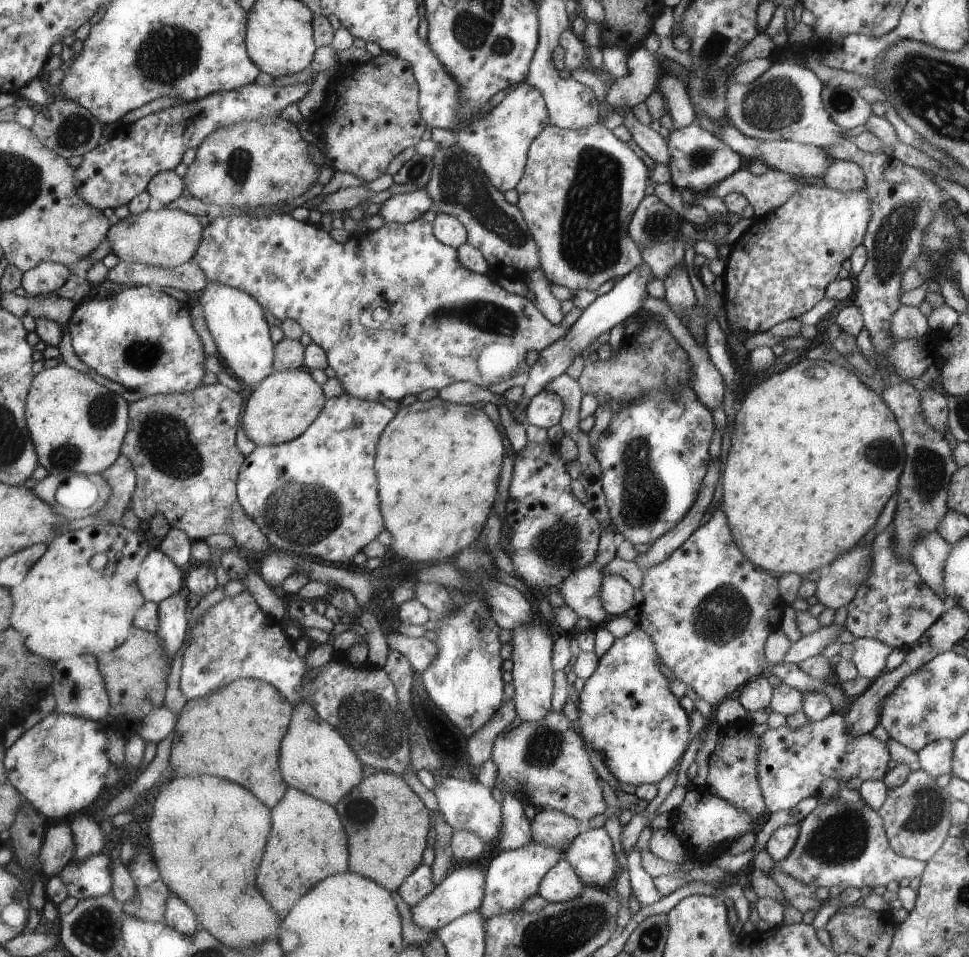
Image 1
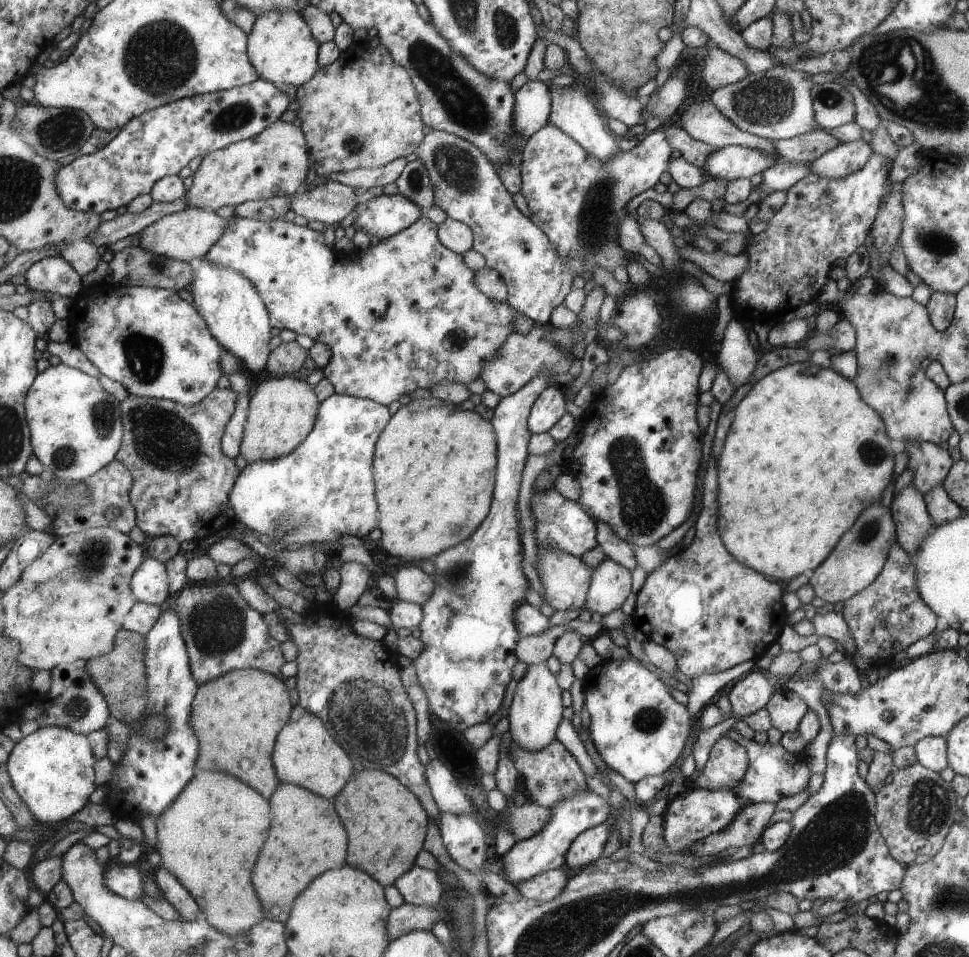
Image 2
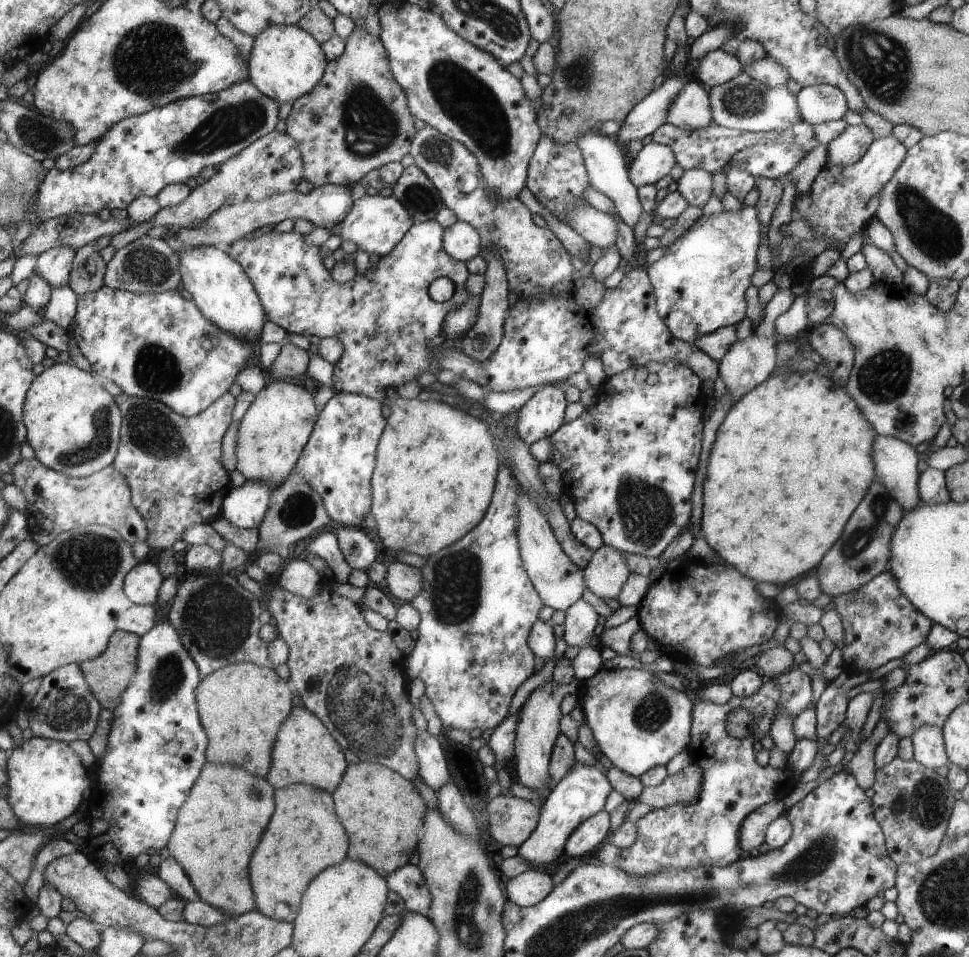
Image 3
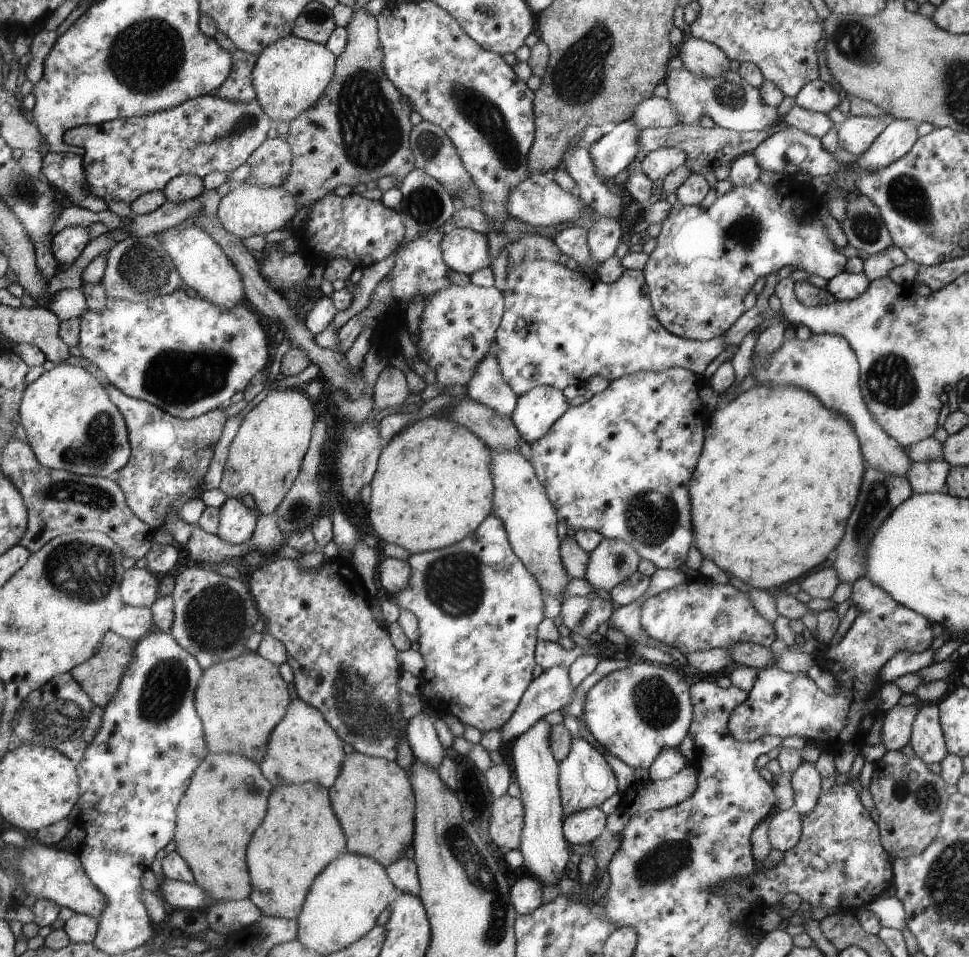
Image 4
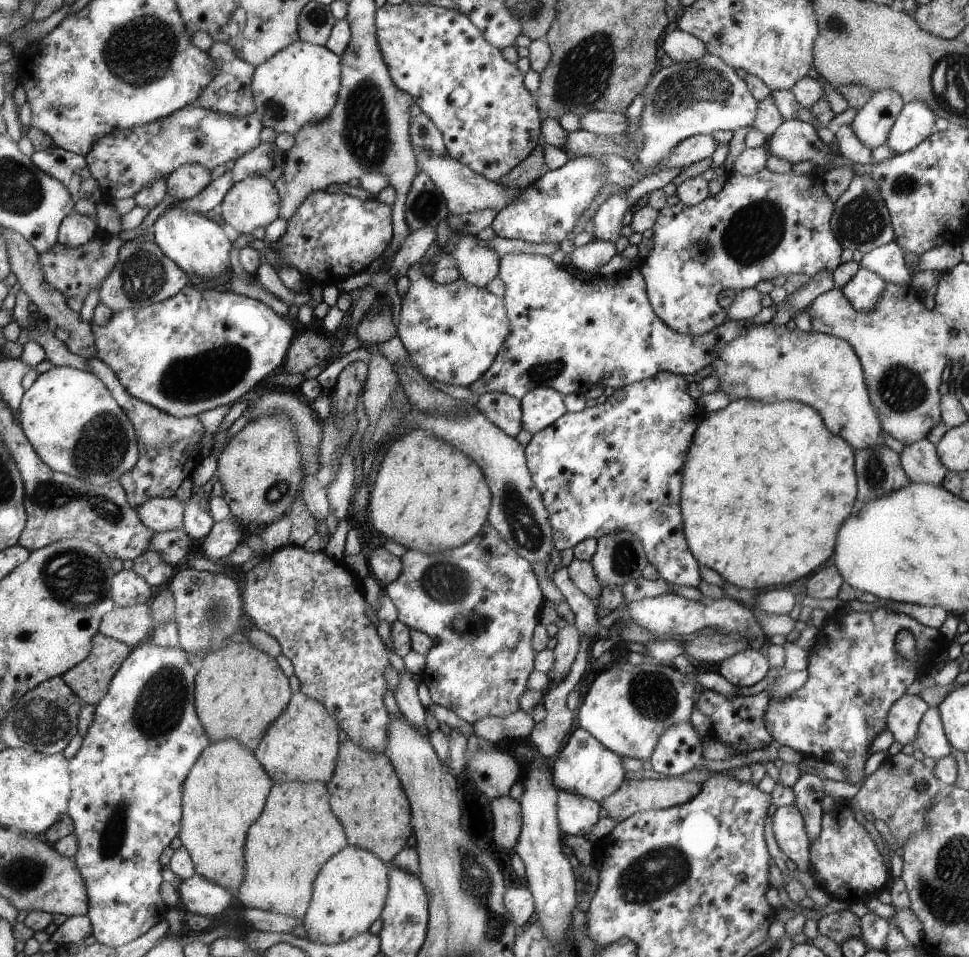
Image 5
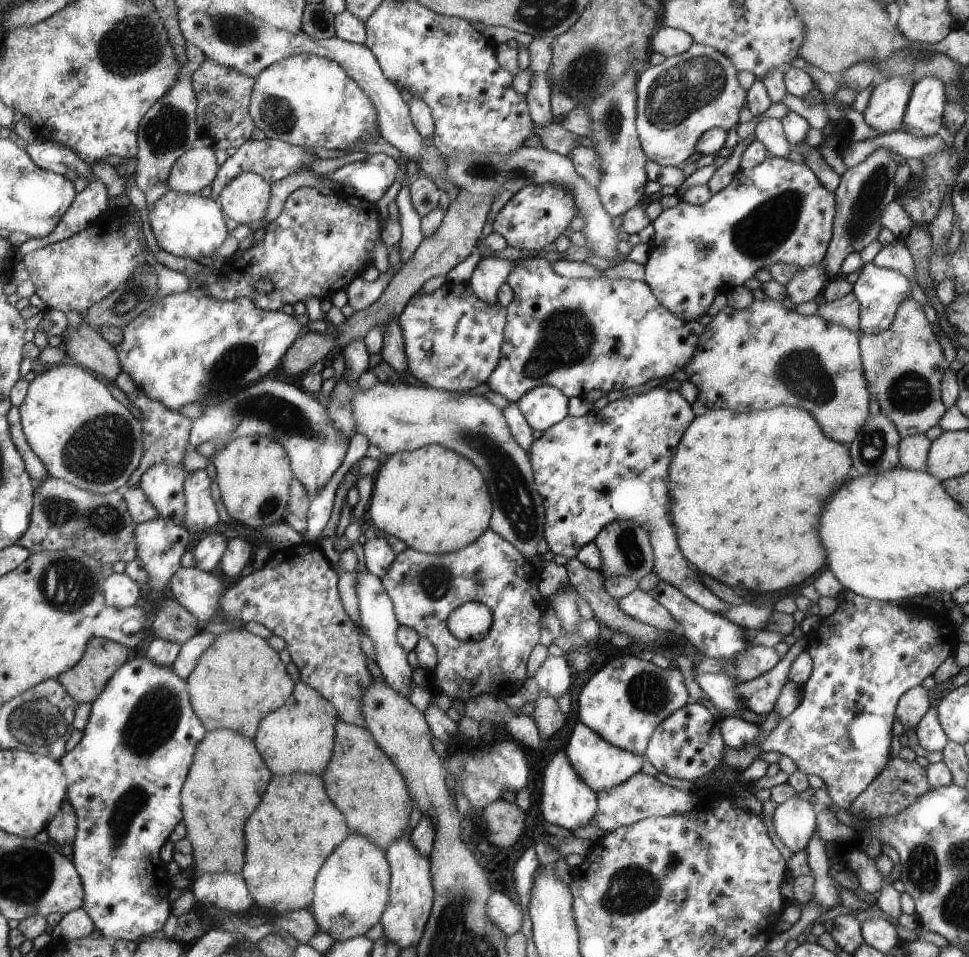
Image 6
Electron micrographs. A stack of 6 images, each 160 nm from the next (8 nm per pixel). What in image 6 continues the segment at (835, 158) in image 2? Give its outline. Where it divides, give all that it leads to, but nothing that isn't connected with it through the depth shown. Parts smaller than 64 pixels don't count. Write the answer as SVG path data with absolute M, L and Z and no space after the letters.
M897 75L874 86L862 112L869 128L881 134L900 130L913 79L912 75Z

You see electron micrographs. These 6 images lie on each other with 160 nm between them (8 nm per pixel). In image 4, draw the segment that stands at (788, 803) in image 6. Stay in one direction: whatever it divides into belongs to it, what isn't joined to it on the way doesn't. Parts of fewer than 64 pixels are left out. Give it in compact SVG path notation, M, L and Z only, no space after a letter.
M783 810L773 815L768 825L767 837L773 849L783 853L800 842L802 816L793 810Z

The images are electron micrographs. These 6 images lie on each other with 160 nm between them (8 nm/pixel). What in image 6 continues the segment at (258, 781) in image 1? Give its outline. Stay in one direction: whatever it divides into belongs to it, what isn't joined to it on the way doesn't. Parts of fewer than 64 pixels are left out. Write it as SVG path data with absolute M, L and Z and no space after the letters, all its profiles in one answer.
M235 629L219 635L217 640L200 656L197 668L188 676L192 705L209 731L231 729L254 739L260 722L270 713L281 708L296 687L295 680L289 676L287 664L281 660L279 651L267 639Z

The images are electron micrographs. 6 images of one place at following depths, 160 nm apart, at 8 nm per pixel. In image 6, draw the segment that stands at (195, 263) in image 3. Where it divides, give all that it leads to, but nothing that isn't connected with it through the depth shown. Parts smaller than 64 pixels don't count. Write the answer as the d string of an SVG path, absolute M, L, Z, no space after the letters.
M170 190L153 205L149 205L148 222L159 247L183 259L196 261L211 258L229 238L227 220L221 204L209 196L204 198L199 193Z

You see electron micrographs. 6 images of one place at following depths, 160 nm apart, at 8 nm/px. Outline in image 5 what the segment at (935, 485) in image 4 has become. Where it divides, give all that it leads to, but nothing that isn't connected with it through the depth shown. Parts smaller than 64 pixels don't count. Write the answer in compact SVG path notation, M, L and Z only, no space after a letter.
M926 438L904 445L900 454L900 465L909 482L940 485L946 466L939 460L936 448Z

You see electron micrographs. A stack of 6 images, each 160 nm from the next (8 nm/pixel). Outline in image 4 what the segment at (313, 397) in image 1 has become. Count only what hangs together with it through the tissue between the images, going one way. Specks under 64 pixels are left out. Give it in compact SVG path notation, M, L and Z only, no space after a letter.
M302 389L273 390L242 420L230 447L229 459L220 490L227 498L253 497L262 515L277 511L303 470L313 430L317 423L317 404Z

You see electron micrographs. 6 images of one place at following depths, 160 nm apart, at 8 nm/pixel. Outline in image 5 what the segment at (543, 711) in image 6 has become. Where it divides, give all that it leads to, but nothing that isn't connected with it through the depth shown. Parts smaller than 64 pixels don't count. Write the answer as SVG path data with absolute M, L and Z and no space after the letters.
M582 636L579 639L579 644L577 647L577 654L569 666L569 672L567 672L565 678L550 691L547 691L544 695L544 702L542 706L546 710L546 716L539 722L532 726L532 729L529 731L528 739L534 745L534 747L544 756L551 757L559 753L559 746L561 742L565 740L569 728L571 728L571 720L573 720L573 714L571 711L565 707L565 697L571 690L573 686L579 682L580 676L585 668L588 668L589 655L590 655L590 642L592 642L592 636Z

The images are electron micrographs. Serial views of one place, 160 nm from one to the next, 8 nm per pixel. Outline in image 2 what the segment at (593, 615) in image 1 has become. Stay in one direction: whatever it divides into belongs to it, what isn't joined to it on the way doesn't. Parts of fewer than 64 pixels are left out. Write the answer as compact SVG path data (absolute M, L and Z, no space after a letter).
M536 547L535 561L537 566L533 569L542 585L544 602L554 611L575 610L575 612L580 612L581 617L585 616L586 612L582 608L585 604L589 580L592 577L592 569L588 568L580 558L571 556L559 548Z

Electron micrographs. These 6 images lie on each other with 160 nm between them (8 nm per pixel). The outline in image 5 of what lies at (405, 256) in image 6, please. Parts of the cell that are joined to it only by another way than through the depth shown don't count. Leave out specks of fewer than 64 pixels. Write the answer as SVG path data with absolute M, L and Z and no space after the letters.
M419 262L408 268L406 277L409 287L401 302L396 334L420 374L453 386L467 386L480 378L510 331L503 297L461 278L451 284L437 284L425 277Z

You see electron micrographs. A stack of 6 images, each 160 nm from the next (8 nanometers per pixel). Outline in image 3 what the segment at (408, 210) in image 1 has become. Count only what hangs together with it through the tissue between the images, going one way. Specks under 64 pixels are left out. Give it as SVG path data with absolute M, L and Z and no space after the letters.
M365 195L353 202L348 216L345 216L340 224L335 224L329 229L329 234L339 236L341 240L351 241L367 254L375 254L381 258L400 243L411 227L412 222L407 210L392 195L387 197Z

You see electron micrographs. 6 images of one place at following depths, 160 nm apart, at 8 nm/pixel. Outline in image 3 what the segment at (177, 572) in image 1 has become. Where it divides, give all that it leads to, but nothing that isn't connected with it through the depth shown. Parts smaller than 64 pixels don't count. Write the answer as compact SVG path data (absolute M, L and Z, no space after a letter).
M141 560L126 577L125 594L134 605L153 605L158 602L164 580L159 565Z

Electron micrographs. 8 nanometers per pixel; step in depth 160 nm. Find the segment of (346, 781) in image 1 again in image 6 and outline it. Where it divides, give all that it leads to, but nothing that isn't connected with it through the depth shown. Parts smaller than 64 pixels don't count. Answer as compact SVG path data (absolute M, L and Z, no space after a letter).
M300 680L289 700L261 722L254 738L257 748L273 774L290 775L296 772L323 774L332 758L335 742L336 709L316 688Z

